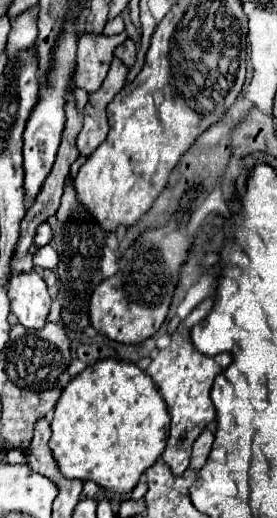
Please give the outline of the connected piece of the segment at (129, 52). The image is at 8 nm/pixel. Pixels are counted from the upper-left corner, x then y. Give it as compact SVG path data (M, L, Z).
M127 38L117 50L115 50L115 58L119 58L127 68L131 68L135 64L135 54L137 54L137 48L135 48L135 42L131 38Z

